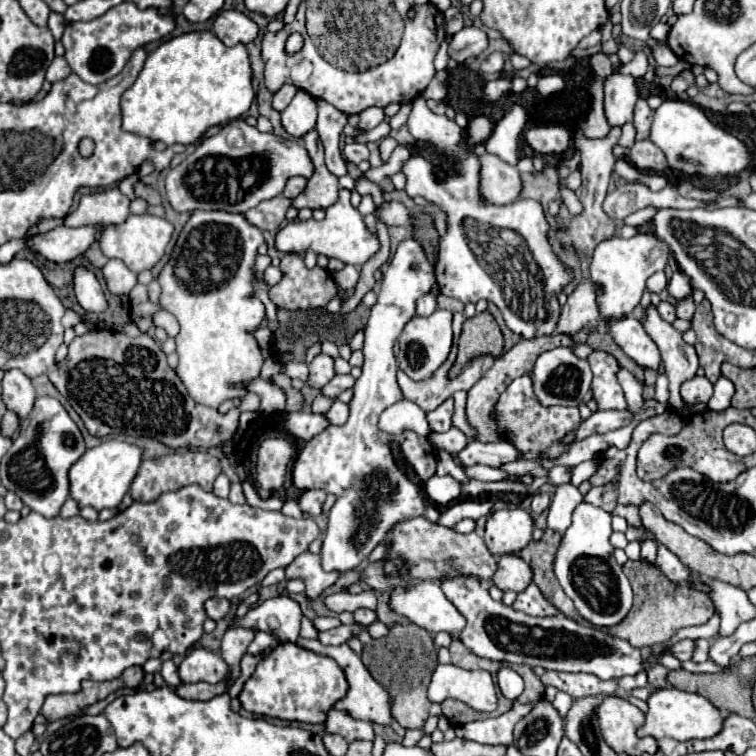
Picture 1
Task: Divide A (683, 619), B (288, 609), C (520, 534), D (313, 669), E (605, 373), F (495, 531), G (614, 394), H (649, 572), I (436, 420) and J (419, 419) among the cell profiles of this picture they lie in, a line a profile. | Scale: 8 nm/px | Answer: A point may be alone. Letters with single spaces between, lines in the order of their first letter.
A H
B
C F
D
E G
I
J

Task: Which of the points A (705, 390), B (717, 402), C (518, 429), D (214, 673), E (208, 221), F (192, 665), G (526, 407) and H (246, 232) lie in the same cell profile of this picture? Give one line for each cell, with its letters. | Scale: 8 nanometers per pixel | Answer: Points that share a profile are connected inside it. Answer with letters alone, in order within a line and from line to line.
A
B
C G
D F
E H

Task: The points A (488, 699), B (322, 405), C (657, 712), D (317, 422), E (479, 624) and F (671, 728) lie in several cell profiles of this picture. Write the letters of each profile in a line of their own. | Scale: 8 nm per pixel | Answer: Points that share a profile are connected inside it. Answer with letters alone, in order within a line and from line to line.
A
B
C F
D
E

